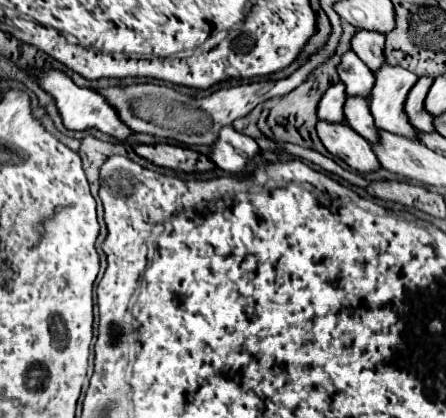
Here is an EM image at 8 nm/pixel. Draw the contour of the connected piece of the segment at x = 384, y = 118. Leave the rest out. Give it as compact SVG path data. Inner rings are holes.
M384 63L376 69L374 79L376 81L370 95L370 111L376 127L404 135L408 139L418 139L416 129L410 125L404 113L404 99L416 83L416 75L406 71L404 67Z

